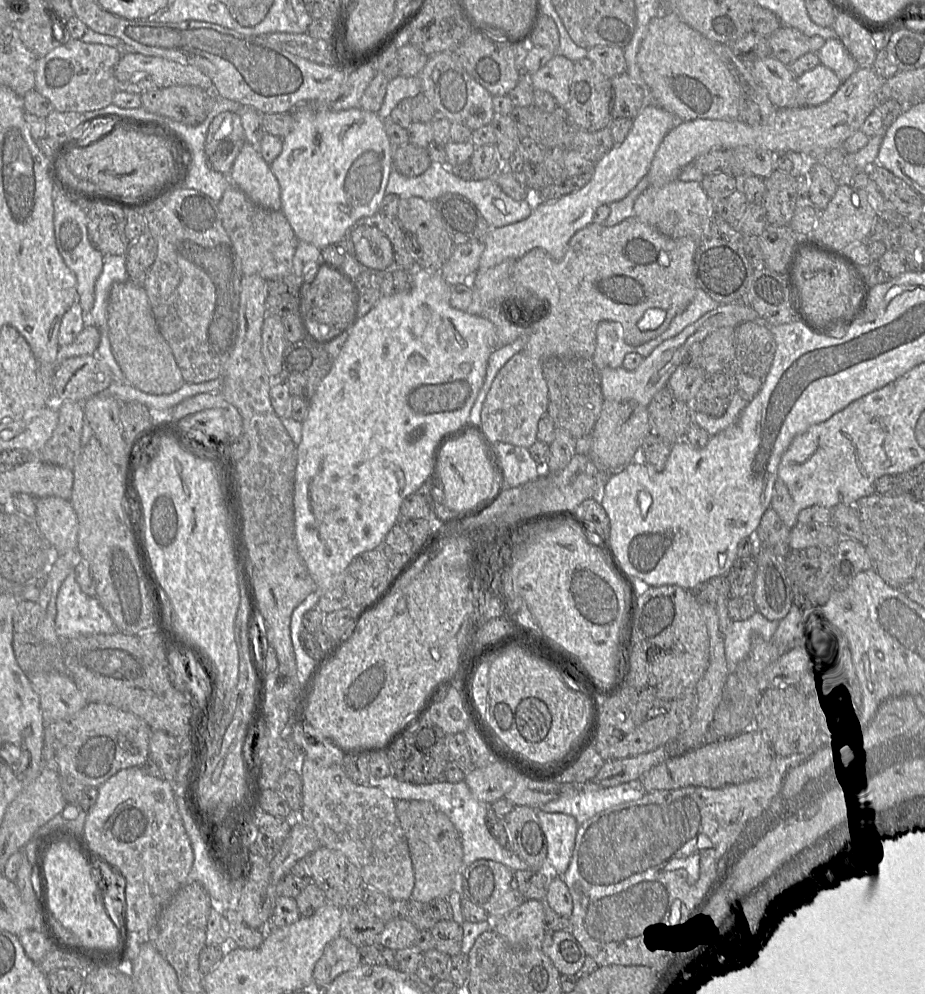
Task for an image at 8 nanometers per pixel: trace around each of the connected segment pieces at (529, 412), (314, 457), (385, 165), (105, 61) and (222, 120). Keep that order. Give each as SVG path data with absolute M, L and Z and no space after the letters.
M522 351L513 355L497 372L481 409L480 427L493 442L504 442L528 448L537 440L538 421L547 414L548 387L543 376L541 359L528 356Z
M416 268L411 271L412 287L390 296L382 295L370 311L359 318L349 331L348 339L333 360L328 374L309 401L309 409L302 422L302 440L297 446L297 466L294 483L295 534L297 547L318 592L341 587L341 574L359 554L377 548L388 531L400 519L400 506L405 497L414 493L428 478L432 449L445 432L468 422L470 410L483 384L487 361L495 349L495 327L487 319L457 310L450 305L451 286L439 271Z
M297 104L289 111L294 119L294 128L282 139L282 151L270 164L270 168L280 186L281 211L288 220L299 240L308 242L318 249L336 243L345 238L347 230L359 219L370 217L378 212L378 208L386 194L386 186L392 170L393 148L384 129L382 118L377 113L366 111L361 107L353 107L341 111L314 111L309 104Z
M70 39L67 43L38 58L34 89L47 98L54 110L59 112L84 113L105 108L112 104L113 96L117 91L114 70L121 55L122 52L111 46L85 43L81 39Z
M224 111L212 120L206 140L205 154L210 166L229 175L233 162L246 142L239 113Z

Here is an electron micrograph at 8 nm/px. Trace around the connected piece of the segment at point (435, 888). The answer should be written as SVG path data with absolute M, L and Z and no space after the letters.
M395 800L395 812L407 839L414 870L411 898L429 903L435 898L447 897L453 889L458 889L458 876L463 868L463 850L458 830L444 813L428 801Z

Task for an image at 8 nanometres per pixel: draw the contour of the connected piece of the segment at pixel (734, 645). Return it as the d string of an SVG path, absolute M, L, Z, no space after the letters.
M758 611L746 620L731 620L724 633L725 657L730 666L738 664L748 655L753 634L771 640L777 626L778 622L766 619Z

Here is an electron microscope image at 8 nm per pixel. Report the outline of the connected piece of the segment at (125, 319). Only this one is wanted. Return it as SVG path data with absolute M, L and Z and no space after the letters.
M130 280L111 287L107 323L111 350L126 380L135 388L153 395L172 394L185 383L173 352L160 333L145 289Z

